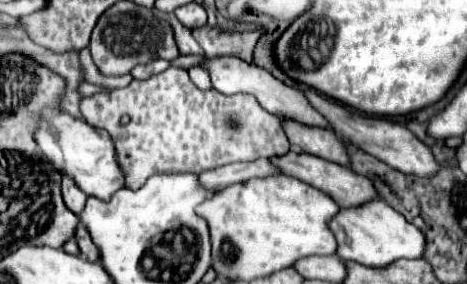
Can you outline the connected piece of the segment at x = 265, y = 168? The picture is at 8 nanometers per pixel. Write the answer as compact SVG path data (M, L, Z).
M261 158L261 160L255 160L255 162L235 162L235 164L227 164L227 166L209 170L209 172L201 172L199 174L199 182L205 188L219 190L219 188L225 188L229 184L243 182L247 178L269 176L269 174L275 174L275 172L277 170L271 166L271 162Z

